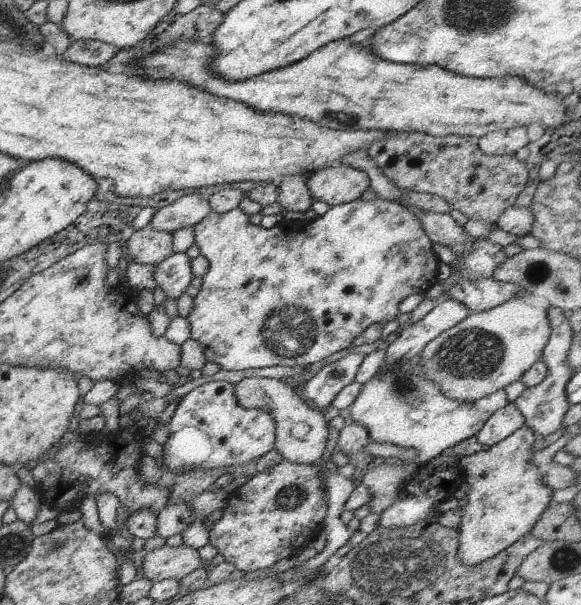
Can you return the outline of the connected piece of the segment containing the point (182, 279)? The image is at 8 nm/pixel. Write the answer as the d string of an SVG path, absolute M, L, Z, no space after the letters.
M186 252L174 253L170 258L155 263L155 288L160 288L168 300L176 300L184 294L193 278L191 259Z

